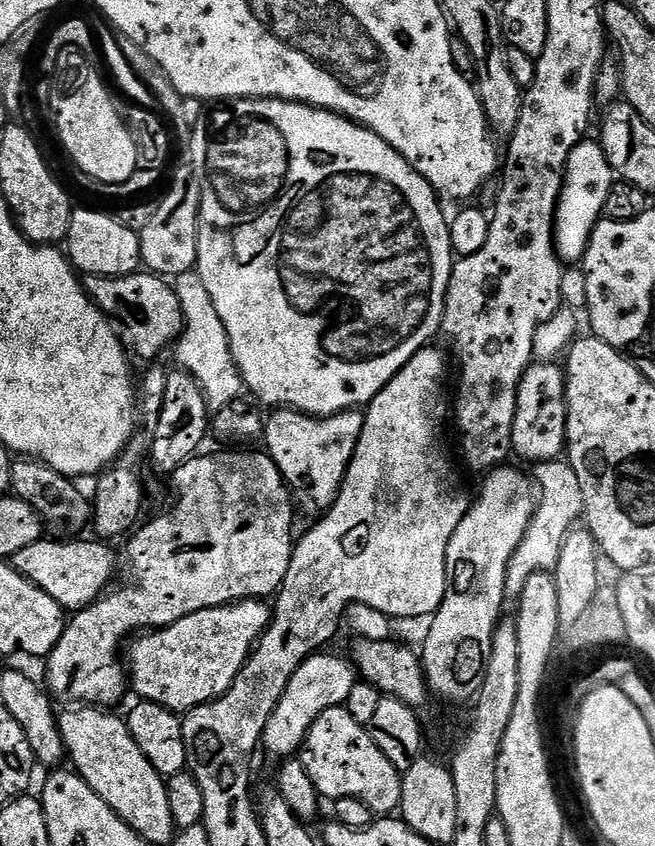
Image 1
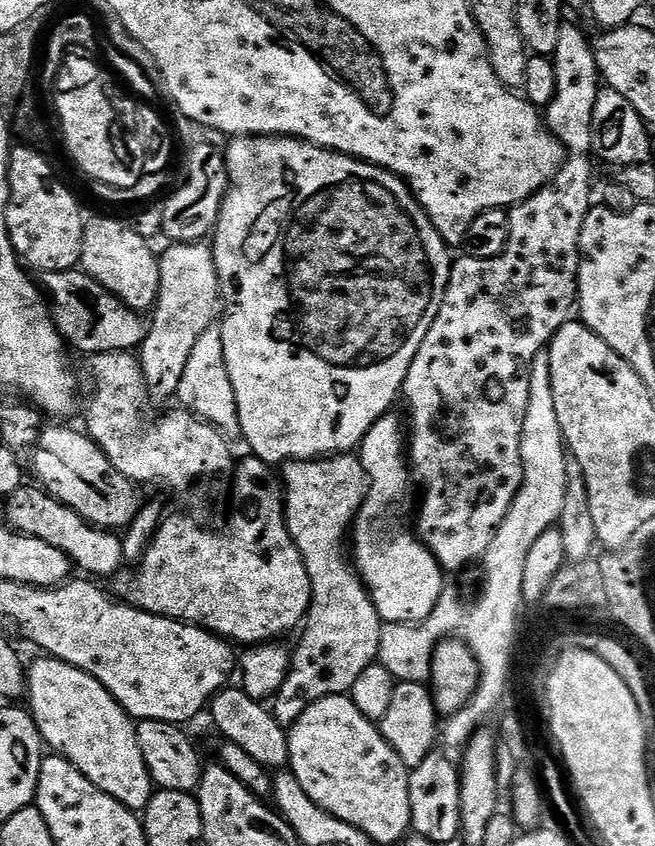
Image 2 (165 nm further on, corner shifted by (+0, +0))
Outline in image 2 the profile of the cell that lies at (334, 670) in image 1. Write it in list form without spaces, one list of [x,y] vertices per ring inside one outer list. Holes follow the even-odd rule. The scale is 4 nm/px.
[[[341,454],[314,460],[287,461],[282,468],[282,483],[286,489],[288,529],[302,554],[306,574],[310,574],[312,583],[312,607],[308,610],[306,623],[302,628],[304,637],[301,638],[296,652],[294,648],[291,653],[292,664],[288,667],[288,677],[274,697],[276,721],[291,726],[295,720],[302,718],[304,711],[314,702],[327,696],[351,693],[358,674],[362,674],[366,666],[377,663],[382,621],[368,587],[350,559],[349,549],[344,549],[344,540],[346,544],[366,491],[366,477],[359,455]]]

